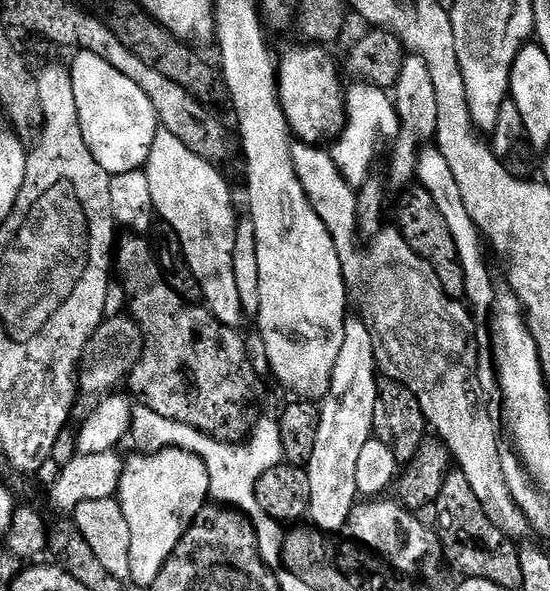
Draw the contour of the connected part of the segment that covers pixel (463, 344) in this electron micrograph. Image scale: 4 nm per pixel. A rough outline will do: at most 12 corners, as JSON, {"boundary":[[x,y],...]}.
{"boundary":[[292,146],[383,379],[420,404],[511,540],[470,358],[472,314],[416,252],[358,243],[358,195],[325,149]]}

